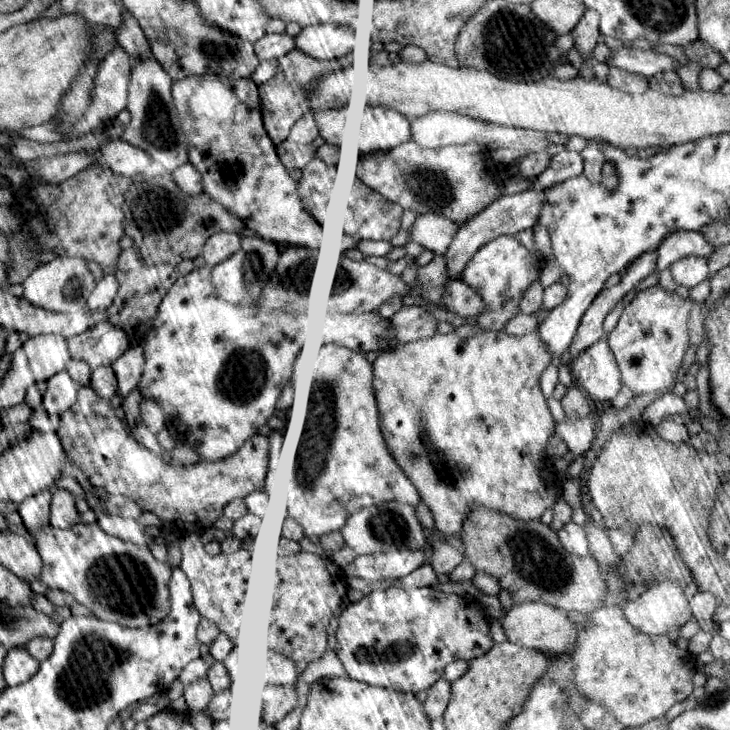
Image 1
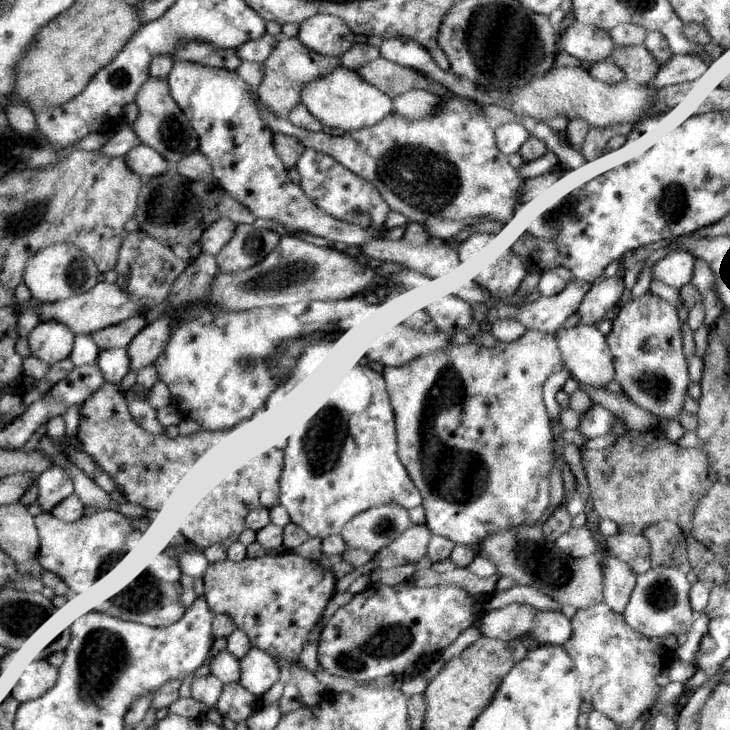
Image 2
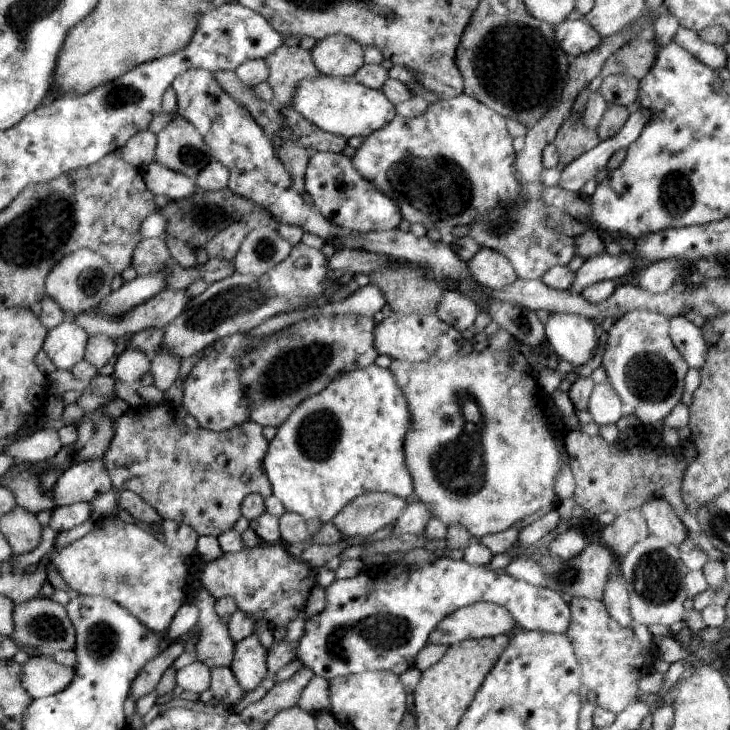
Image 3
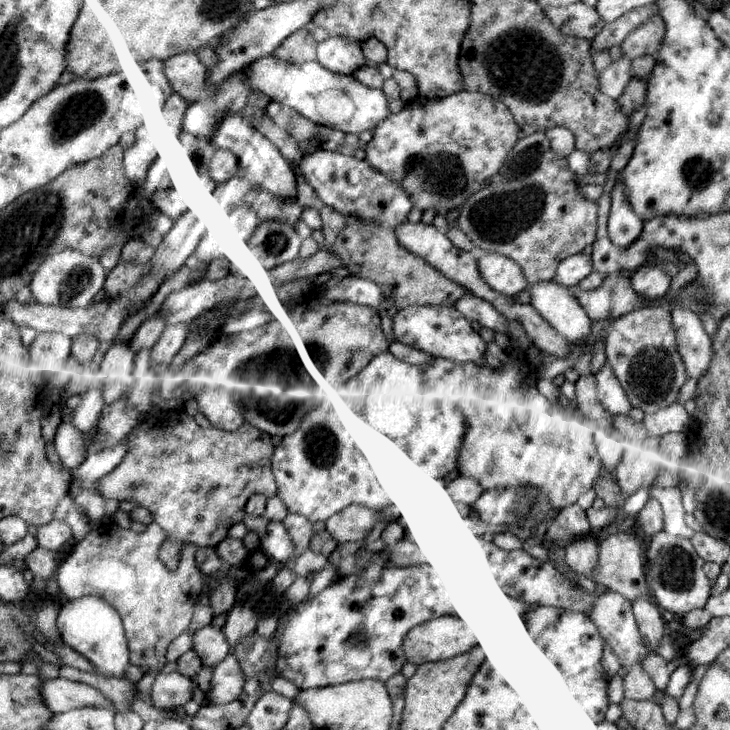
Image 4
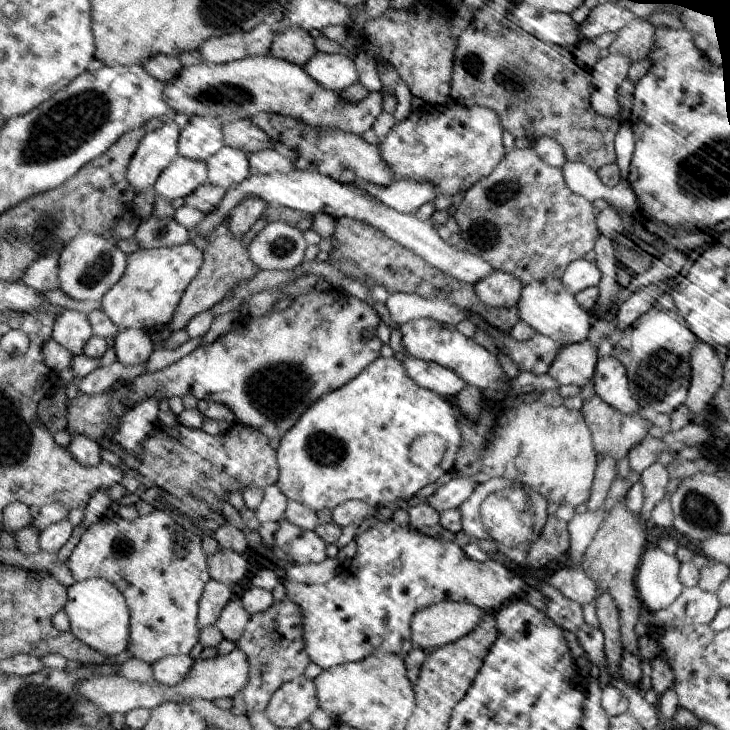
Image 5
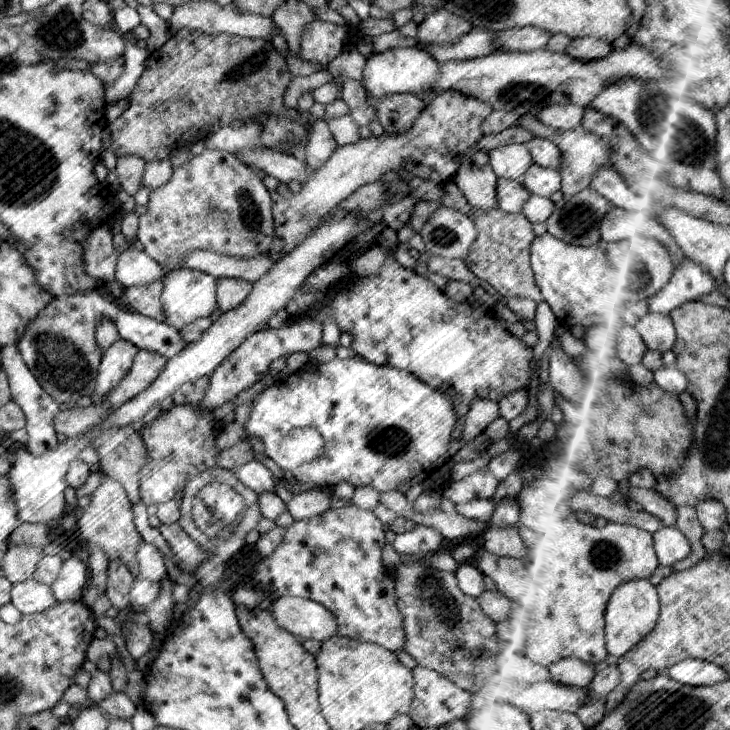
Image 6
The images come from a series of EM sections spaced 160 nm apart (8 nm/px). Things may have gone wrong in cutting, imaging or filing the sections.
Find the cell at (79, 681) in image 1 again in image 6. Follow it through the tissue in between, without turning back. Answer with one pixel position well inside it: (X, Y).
(629, 613)

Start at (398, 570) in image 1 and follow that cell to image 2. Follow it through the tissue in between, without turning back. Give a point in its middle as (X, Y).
(411, 546)

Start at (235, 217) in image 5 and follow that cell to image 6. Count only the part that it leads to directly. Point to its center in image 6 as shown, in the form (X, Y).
(476, 182)

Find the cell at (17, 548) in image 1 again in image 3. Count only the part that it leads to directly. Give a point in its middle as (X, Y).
(24, 530)

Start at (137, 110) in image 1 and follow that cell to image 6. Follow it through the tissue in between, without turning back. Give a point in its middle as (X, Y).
(539, 181)

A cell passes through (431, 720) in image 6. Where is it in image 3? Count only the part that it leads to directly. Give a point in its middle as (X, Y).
(259, 715)

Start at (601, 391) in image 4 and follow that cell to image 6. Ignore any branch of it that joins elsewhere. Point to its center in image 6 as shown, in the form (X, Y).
(116, 361)

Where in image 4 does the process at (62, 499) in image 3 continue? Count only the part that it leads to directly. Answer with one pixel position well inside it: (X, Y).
(86, 480)

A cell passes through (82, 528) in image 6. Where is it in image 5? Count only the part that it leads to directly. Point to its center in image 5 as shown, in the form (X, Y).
(611, 558)

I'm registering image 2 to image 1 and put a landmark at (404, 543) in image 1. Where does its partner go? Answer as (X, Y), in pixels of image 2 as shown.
(399, 549)

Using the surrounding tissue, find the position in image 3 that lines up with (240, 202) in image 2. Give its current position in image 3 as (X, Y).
(249, 212)

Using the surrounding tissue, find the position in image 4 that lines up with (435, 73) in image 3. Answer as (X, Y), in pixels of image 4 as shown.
(435, 68)

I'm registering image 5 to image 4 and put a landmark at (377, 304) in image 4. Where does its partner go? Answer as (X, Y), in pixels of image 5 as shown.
(376, 310)

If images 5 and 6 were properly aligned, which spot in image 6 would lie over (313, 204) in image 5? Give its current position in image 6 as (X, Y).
(418, 198)

